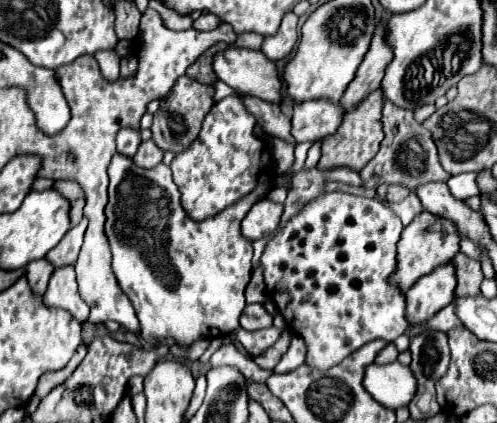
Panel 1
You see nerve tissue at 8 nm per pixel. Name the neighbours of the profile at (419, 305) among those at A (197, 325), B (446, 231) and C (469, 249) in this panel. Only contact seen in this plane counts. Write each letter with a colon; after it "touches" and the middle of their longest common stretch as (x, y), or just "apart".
A: apart
B: touches (425, 274)
C: apart

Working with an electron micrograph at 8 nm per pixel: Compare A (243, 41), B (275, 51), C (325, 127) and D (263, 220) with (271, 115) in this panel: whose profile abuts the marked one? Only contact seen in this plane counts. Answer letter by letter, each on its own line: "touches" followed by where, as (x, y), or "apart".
A: apart
B: apart
C: touches (290, 128)
D: apart

